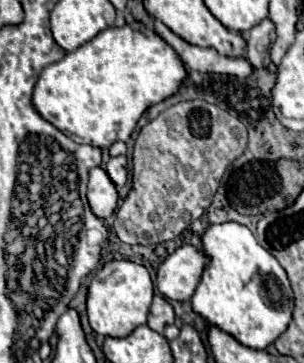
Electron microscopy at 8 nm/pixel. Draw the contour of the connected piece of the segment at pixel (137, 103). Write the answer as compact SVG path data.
M124 25L120 29L110 27L98 33L88 43L80 45L78 49L66 53L62 61L44 67L34 87L32 105L48 123L58 127L74 141L106 149L118 139L128 141L140 115L150 105L156 105L162 99L174 95L184 77L184 63L178 59L174 49L168 43L164 43L151 27L144 25L144 33L134 31L130 25Z

